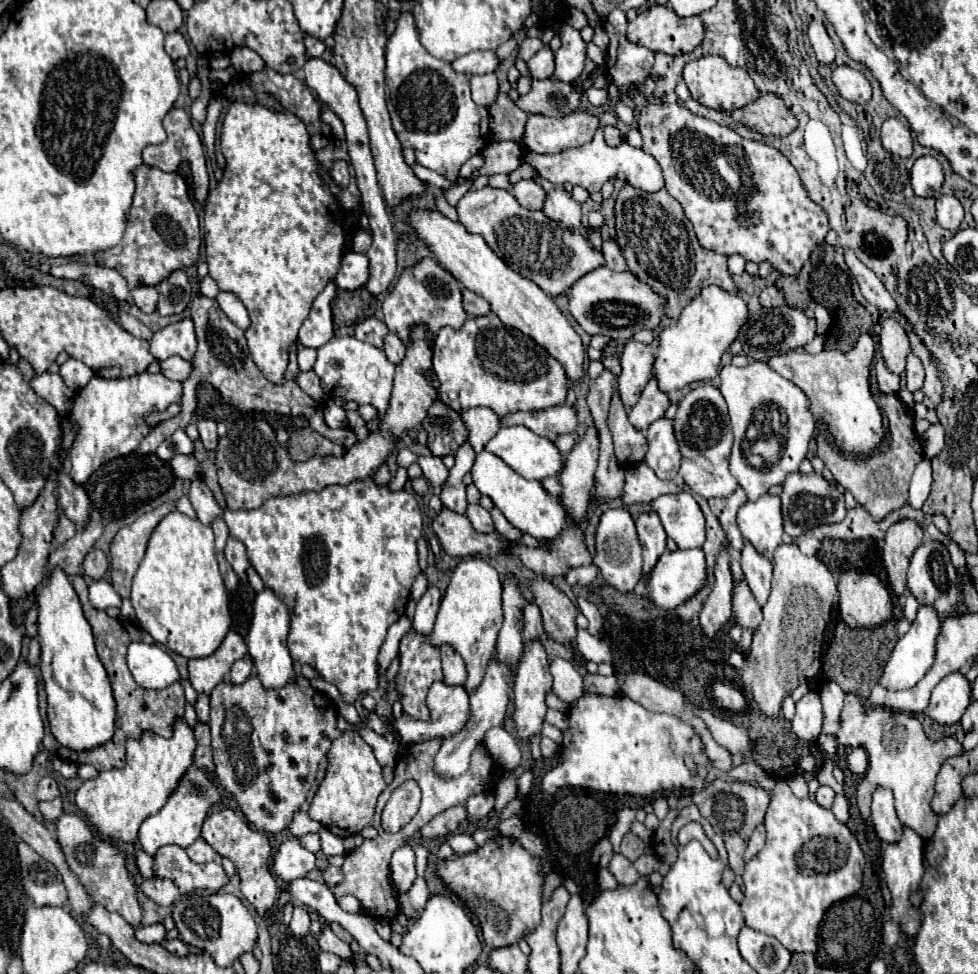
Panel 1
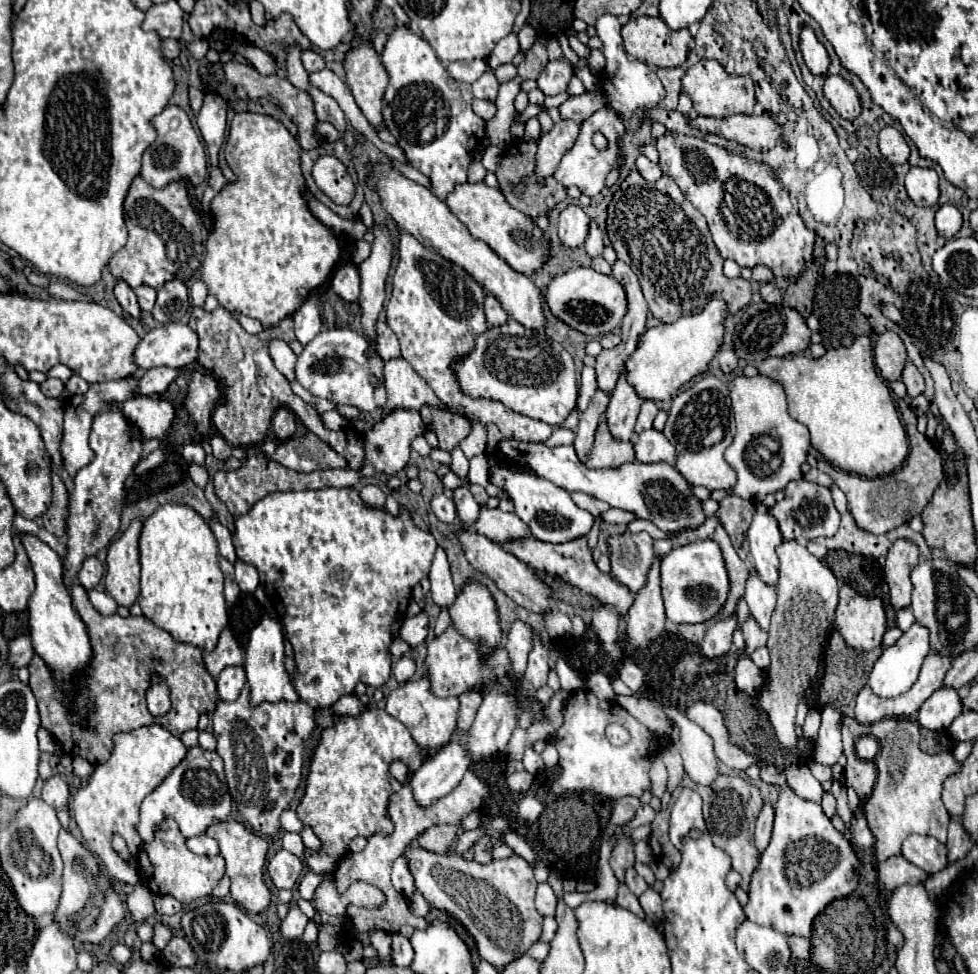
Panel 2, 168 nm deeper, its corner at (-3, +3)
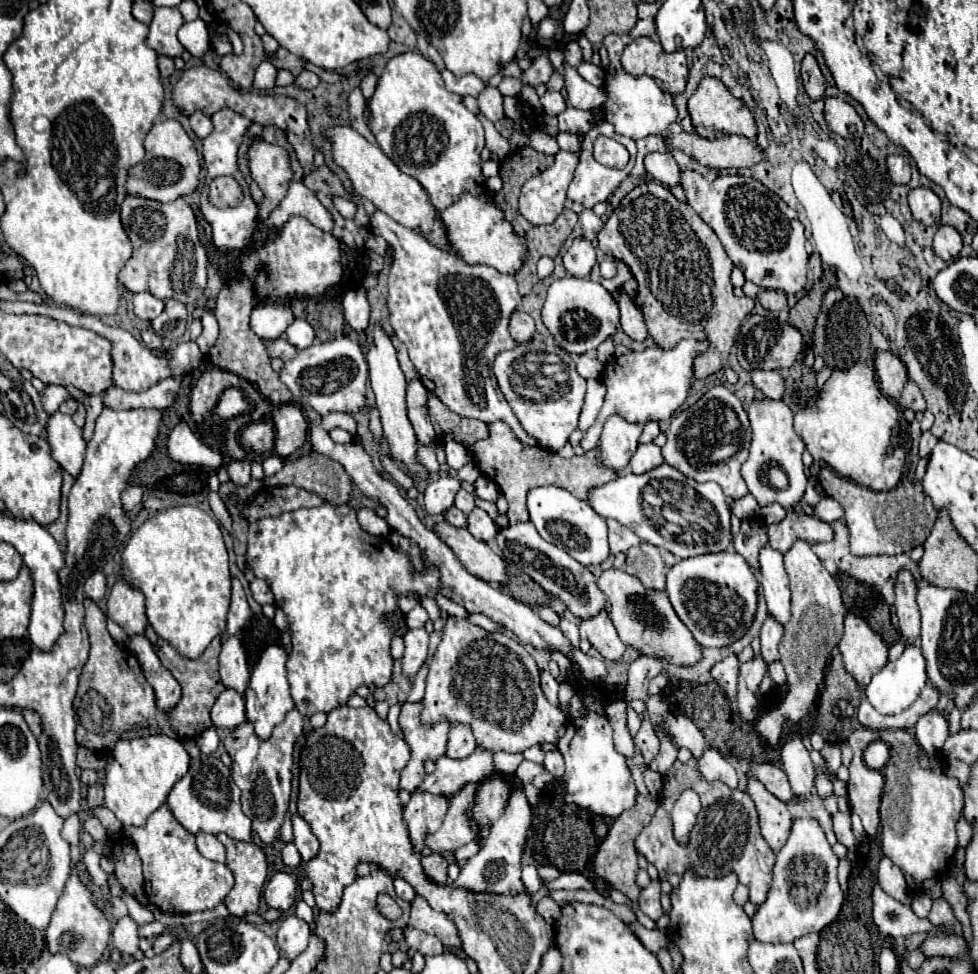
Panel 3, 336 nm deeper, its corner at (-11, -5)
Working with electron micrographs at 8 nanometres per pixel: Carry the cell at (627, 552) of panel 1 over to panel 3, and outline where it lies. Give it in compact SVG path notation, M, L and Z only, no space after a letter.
M647 542L633 546L627 552L625 572L639 578L643 586L647 586L649 590L659 590L659 592L665 590L667 566L663 564L657 546L651 546Z

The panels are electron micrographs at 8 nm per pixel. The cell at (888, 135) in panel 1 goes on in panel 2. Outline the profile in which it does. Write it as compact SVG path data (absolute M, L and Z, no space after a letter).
M887 126L879 132L879 150L891 164L905 164L909 158L909 146L903 134L893 126Z

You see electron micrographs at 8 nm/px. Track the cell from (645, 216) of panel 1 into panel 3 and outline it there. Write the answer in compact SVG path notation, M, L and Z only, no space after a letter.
M655 180L635 186L613 210L607 224L599 232L599 248L613 258L623 260L639 282L635 302L645 316L649 334L653 336L655 344L659 344L661 348L673 348L681 338L707 338L711 346L715 346L719 352L705 352L703 356L695 358L695 378L707 378L709 374L729 366L729 350L735 342L741 322L753 312L755 300L747 298L745 306L741 298L735 298L729 278L733 262L723 250L717 234L699 218L699 214L687 202L679 202L663 184Z

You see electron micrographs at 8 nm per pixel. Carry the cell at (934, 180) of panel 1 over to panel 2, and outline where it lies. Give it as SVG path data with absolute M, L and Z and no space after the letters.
M913 166L905 176L905 190L915 206L935 206L939 198L939 176L933 168Z

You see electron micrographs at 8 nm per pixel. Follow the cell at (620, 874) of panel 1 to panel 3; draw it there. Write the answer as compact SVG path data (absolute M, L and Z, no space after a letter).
M653 880L647 888L641 890L641 896L639 896L639 908L643 910L645 916L649 916L651 920L659 920L663 910L661 910L661 904L659 904L659 896L661 896L661 886L659 886L659 880Z

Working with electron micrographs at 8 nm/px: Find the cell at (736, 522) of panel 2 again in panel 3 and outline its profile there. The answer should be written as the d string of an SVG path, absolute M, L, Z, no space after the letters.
M741 520L741 530L733 538L733 548L749 562L753 570L759 570L759 550L767 544L767 524L757 520Z

